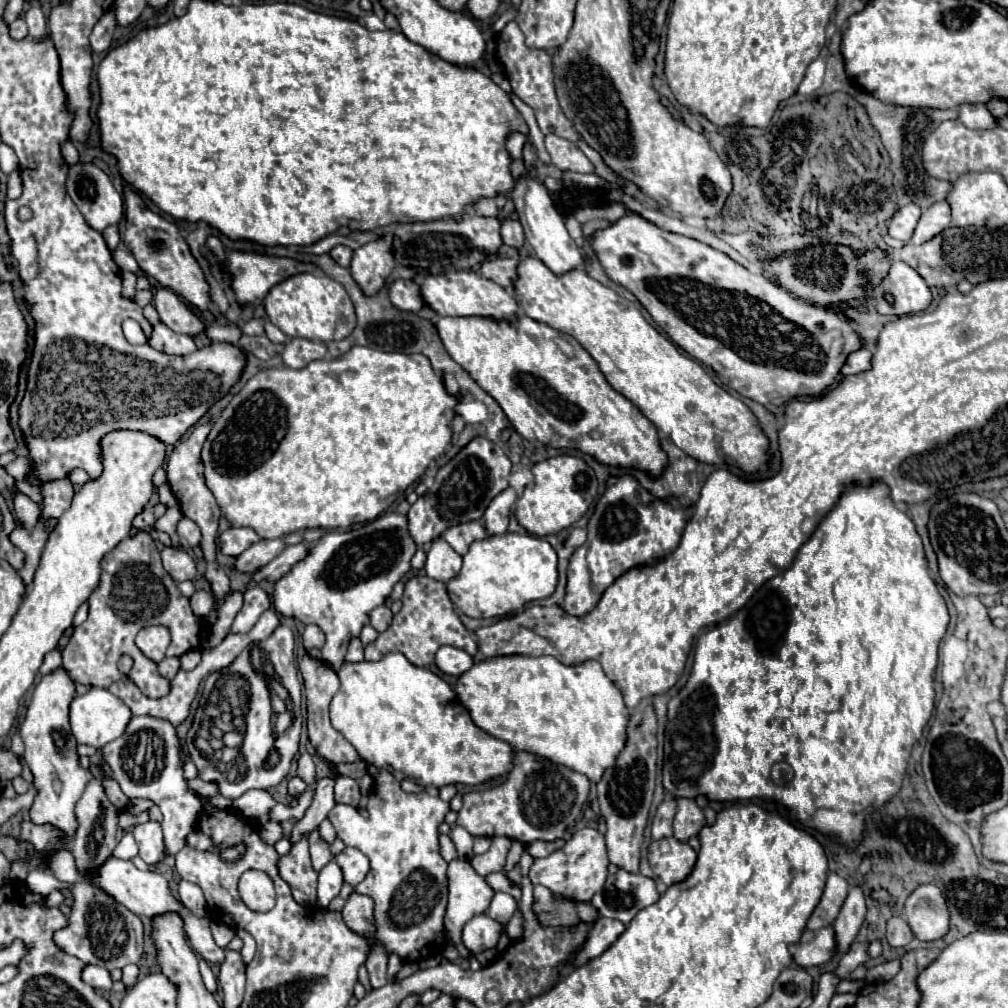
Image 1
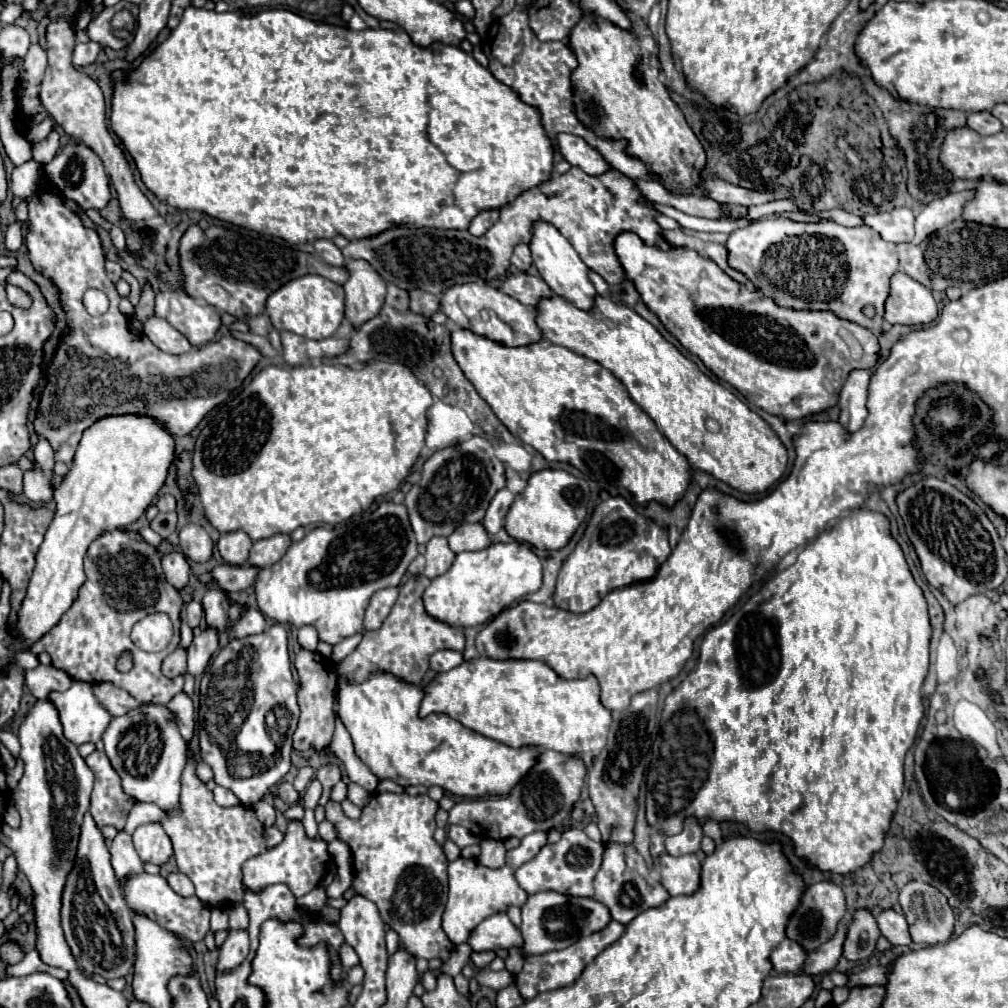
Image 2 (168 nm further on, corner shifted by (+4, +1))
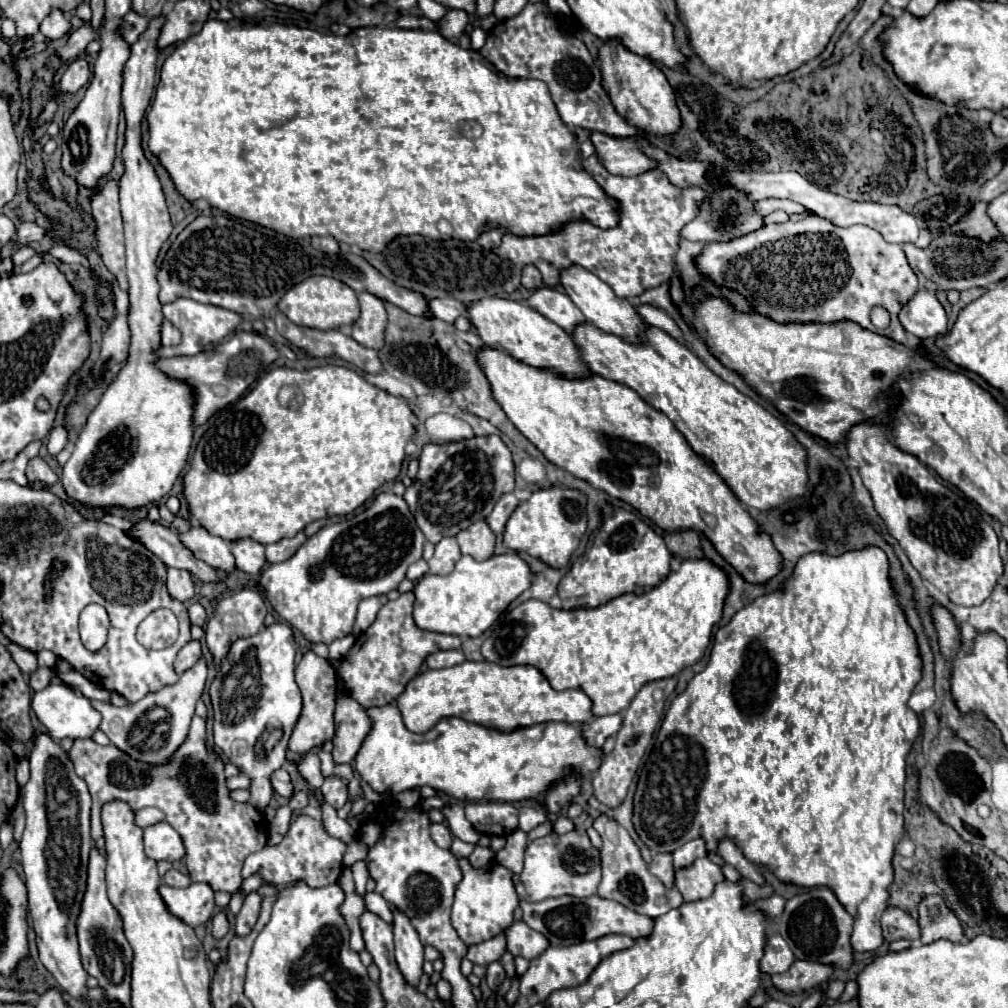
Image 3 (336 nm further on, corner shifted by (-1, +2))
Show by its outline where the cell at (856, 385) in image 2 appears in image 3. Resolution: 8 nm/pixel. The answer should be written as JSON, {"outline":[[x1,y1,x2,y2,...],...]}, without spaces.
{"outline":[[873,421,855,425,845,437,847,453,859,465,877,515,899,541,911,565,955,605,981,605,1003,575,999,539,981,517,979,507,965,495,945,487,919,459,899,451]]}

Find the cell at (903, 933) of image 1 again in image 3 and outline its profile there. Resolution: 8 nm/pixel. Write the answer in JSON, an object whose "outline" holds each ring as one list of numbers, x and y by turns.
{"outline":[[887,907,883,917,881,917,881,927,883,927,883,937,885,941,897,941,897,939,919,939,919,923,905,913,899,907]]}

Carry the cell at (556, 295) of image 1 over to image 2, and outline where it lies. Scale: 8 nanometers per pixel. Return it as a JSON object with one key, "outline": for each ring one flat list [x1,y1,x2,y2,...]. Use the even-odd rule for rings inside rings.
{"outline":[[552,294,538,302,536,324,552,344,566,346,608,368,696,470,704,470,748,494,766,492,782,478,788,456,776,432,730,390,702,374,692,360,680,354,632,308,598,294,590,310,580,310,566,298],[708,420,718,422,718,432,708,430]]}

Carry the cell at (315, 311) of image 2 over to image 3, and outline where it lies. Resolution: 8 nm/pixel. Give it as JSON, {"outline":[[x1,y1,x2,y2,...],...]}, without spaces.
{"outline":[[315,275,291,287,291,291,287,291,287,295,283,295,283,299,279,301,279,311,283,311,295,325,327,331,327,329,339,329,343,325,353,325,355,319,359,317,359,301,357,293,339,279]]}

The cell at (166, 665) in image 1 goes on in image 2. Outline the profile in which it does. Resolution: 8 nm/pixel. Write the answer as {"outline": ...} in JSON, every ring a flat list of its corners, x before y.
{"outline":[[176,648,172,654,168,654,162,662,162,672,164,676,168,678,174,678,174,676,180,676,184,674,186,670,186,650,182,648]]}

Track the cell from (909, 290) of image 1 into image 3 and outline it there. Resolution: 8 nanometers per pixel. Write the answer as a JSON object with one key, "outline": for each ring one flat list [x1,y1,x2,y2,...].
{"outline":[[925,289,915,293,911,303,907,303,899,313,899,319,905,331,919,339,941,337,947,333,947,313,935,293]]}

